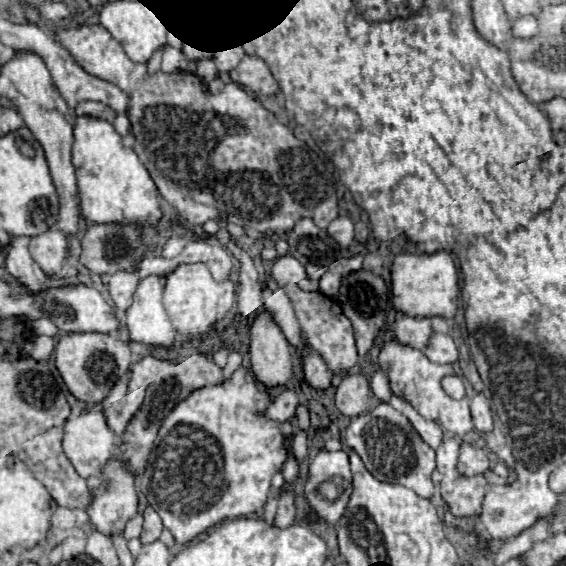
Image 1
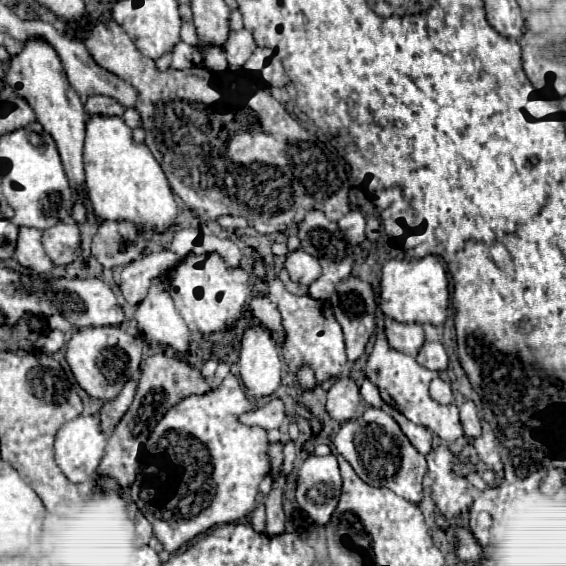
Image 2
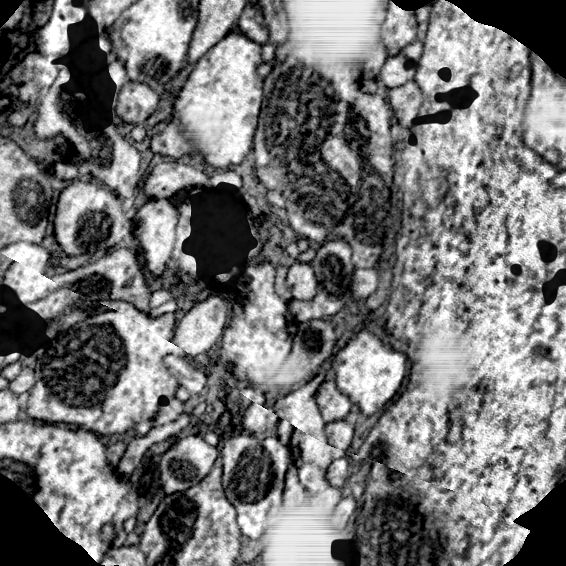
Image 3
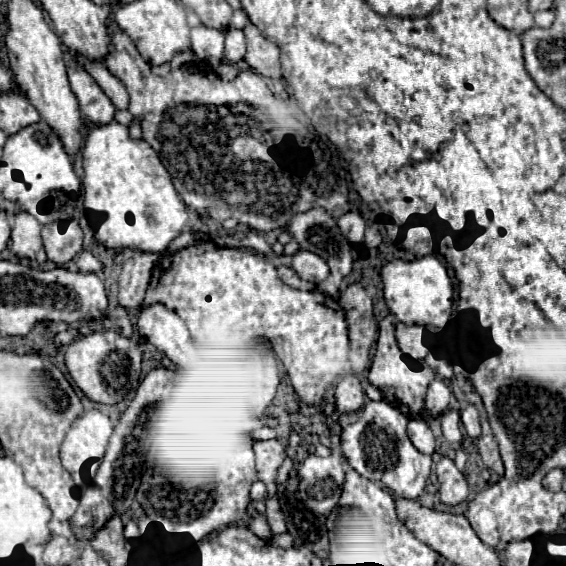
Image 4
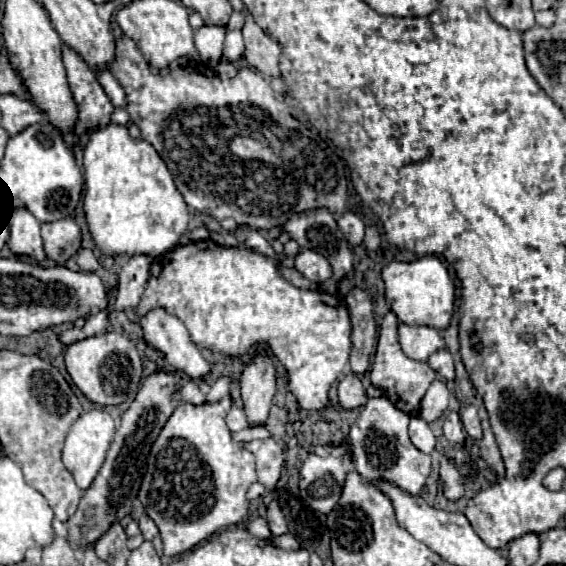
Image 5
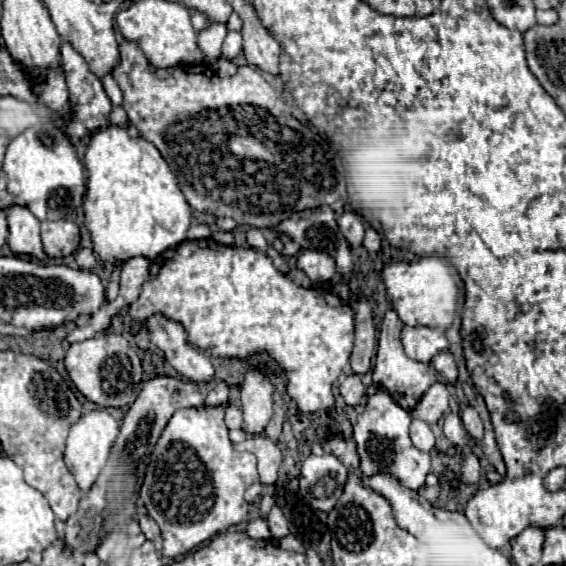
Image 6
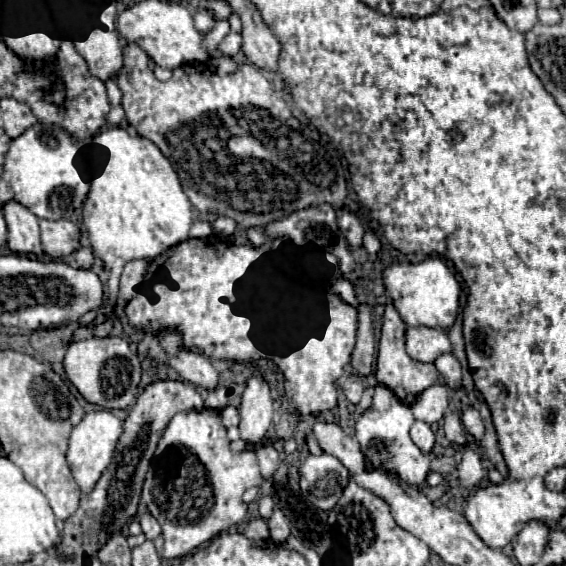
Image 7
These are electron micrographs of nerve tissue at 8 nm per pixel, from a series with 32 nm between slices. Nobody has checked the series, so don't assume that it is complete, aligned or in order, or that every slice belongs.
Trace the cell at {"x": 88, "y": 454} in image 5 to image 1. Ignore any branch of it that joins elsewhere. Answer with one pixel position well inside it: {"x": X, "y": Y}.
{"x": 88, "y": 443}

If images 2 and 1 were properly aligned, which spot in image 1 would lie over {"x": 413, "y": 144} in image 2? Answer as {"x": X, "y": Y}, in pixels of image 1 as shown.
{"x": 402, "y": 150}

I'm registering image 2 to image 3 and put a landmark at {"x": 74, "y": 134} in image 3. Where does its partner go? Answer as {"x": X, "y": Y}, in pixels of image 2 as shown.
{"x": 37, "y": 307}

